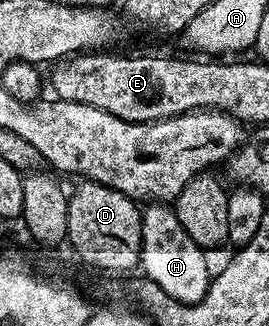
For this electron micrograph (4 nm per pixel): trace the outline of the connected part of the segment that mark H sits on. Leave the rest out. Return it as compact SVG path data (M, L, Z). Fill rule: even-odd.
M149 205L140 212L141 217L141 257L139 267L144 278L155 281L167 297L177 303L199 303L209 291L211 270L205 260L206 252L187 237L187 231L179 225L177 212L169 205Z

